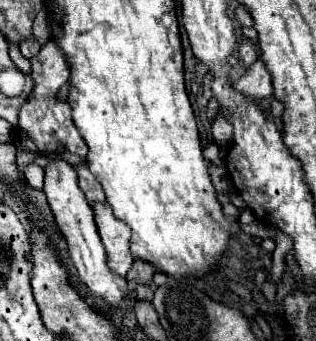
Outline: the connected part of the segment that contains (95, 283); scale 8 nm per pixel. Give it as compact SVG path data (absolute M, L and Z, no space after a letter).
M55 159L51 163L45 165L45 187L43 187L45 195L47 195L47 203L51 207L51 213L55 217L57 227L61 229L63 237L69 243L69 253L71 259L79 271L79 279L95 293L101 295L107 303L111 305L119 305L125 301L125 291L123 287L127 287L127 281L119 275L113 275L113 271L107 267L107 257L105 257L105 249L103 243L99 239L97 227L95 227L95 219L93 219L93 209L85 199L85 193L81 193L79 185L77 185L77 171L73 165L69 165L63 159Z

